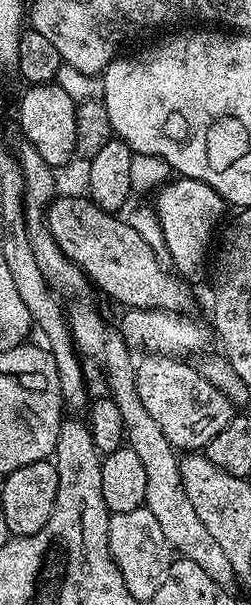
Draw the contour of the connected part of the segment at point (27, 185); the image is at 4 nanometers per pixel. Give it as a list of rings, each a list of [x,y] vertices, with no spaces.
[[[19,140],[16,156],[20,163],[20,171],[24,175],[24,203],[22,210],[26,216],[26,234],[28,243],[32,243],[32,255],[36,255],[36,267],[45,275],[47,282],[53,283],[61,296],[67,302],[71,301],[74,306],[69,306],[68,320],[70,322],[70,335],[76,342],[78,351],[86,358],[91,357],[100,368],[106,372],[106,385],[108,396],[120,407],[120,416],[124,419],[126,428],[126,441],[129,448],[136,453],[140,459],[141,466],[147,475],[147,493],[145,508],[156,515],[156,523],[160,523],[160,531],[164,531],[164,539],[170,544],[171,550],[175,554],[181,555],[185,560],[192,563],[200,563],[204,571],[216,584],[226,587],[229,581],[235,580],[234,568],[232,563],[228,563],[228,555],[220,551],[220,543],[208,535],[208,527],[200,523],[200,515],[196,515],[196,507],[188,499],[188,495],[182,490],[182,476],[178,473],[179,454],[173,445],[160,431],[160,426],[156,424],[156,419],[148,415],[144,403],[140,403],[140,395],[136,395],[136,368],[135,358],[132,350],[127,345],[121,332],[114,329],[102,318],[100,310],[94,306],[94,301],[90,298],[92,294],[92,282],[79,265],[72,263],[64,251],[52,237],[52,231],[46,222],[46,212],[50,209],[56,194],[59,192],[58,181],[54,178],[56,173],[55,166],[44,163],[40,159],[40,151],[32,147],[28,140]]]

